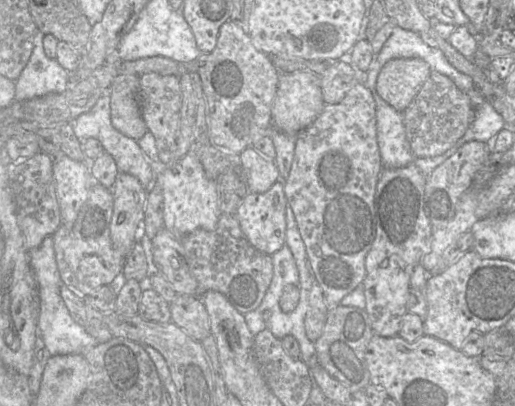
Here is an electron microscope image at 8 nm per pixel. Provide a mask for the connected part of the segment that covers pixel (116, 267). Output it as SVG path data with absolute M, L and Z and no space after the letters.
M94 181L76 220L72 225L62 224L51 236L63 285L83 296L90 296L103 286L110 286L123 271L126 257L114 248L110 235L113 205L111 190Z

